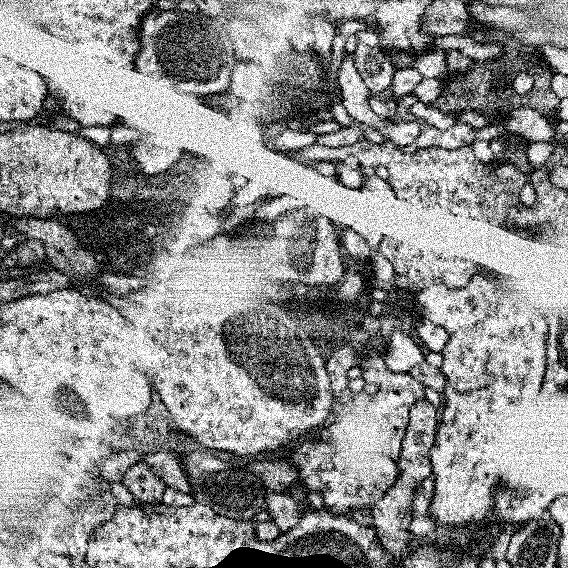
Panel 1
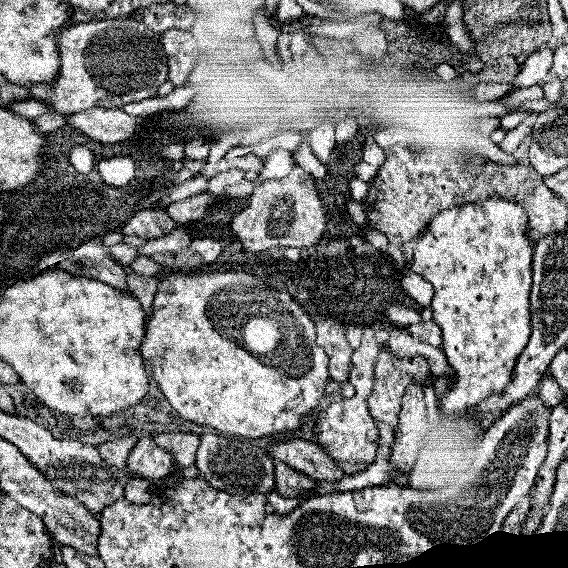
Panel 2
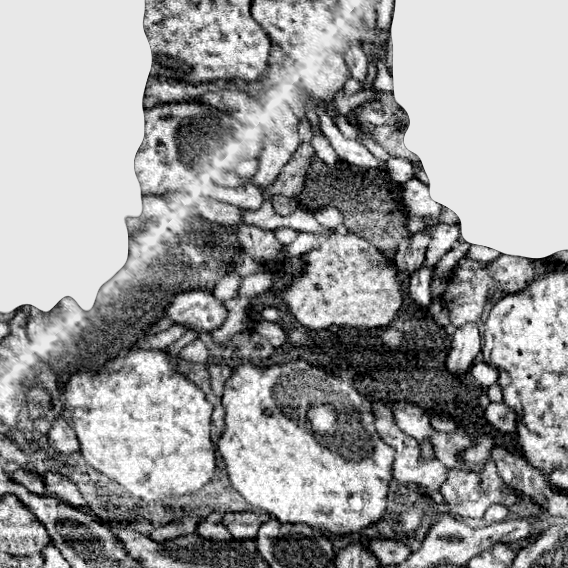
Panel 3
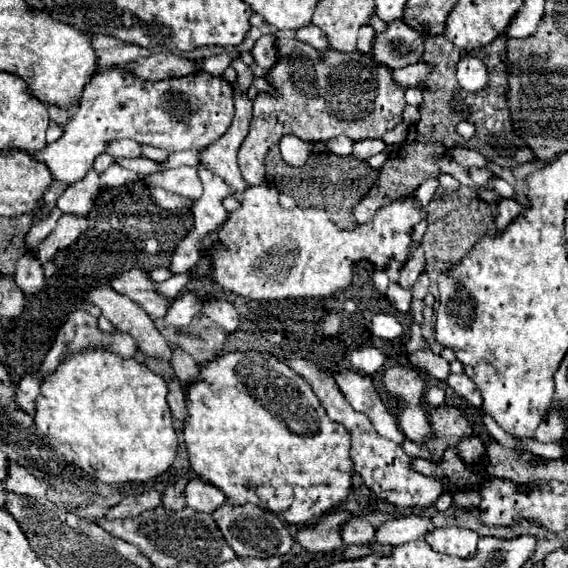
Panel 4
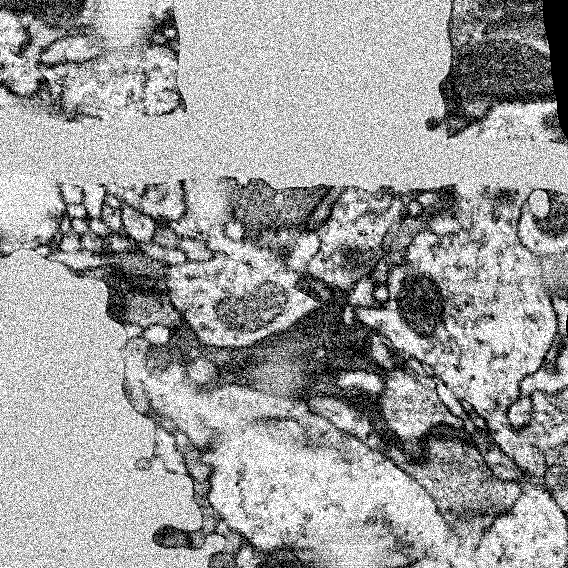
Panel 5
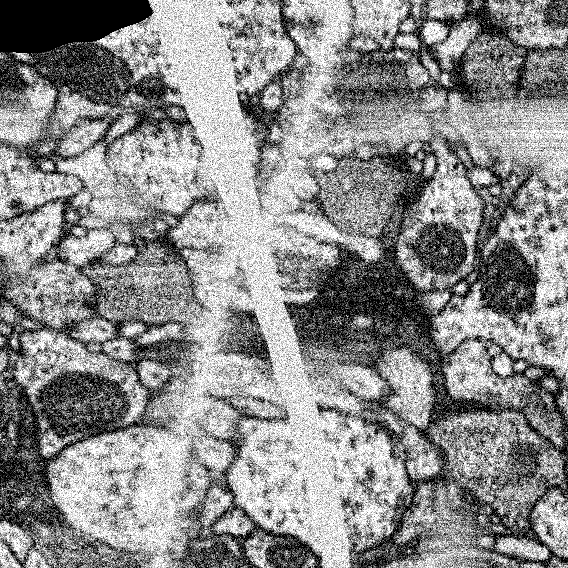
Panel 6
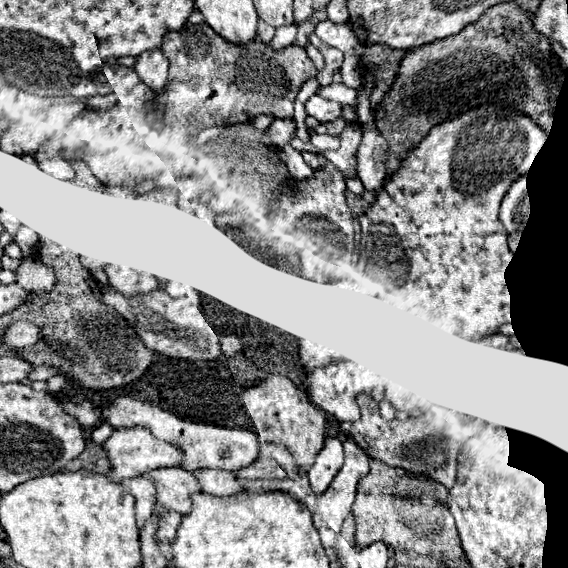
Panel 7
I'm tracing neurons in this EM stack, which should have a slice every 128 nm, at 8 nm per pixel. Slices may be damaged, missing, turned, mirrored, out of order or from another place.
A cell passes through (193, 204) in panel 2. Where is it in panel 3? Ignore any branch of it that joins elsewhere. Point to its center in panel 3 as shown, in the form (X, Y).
(237, 321)

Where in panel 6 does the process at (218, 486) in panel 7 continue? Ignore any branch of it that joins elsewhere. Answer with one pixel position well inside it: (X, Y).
(259, 409)

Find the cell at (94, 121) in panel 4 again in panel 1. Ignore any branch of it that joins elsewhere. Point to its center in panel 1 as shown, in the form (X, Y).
(180, 51)

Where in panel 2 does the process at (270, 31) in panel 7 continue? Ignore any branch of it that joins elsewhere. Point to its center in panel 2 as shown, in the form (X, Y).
(264, 30)

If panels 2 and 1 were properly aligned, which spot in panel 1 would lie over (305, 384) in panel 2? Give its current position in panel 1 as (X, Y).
(312, 414)

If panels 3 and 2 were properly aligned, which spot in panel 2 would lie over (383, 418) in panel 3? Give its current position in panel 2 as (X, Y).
(320, 331)

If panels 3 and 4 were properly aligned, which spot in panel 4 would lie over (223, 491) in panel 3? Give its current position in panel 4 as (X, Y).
(176, 468)

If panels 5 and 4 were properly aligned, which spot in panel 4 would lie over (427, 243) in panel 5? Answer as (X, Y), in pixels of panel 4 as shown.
(471, 239)

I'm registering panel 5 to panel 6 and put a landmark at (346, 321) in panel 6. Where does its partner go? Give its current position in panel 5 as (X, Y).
(292, 351)

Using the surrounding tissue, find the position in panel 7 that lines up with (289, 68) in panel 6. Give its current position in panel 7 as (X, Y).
(179, 25)

